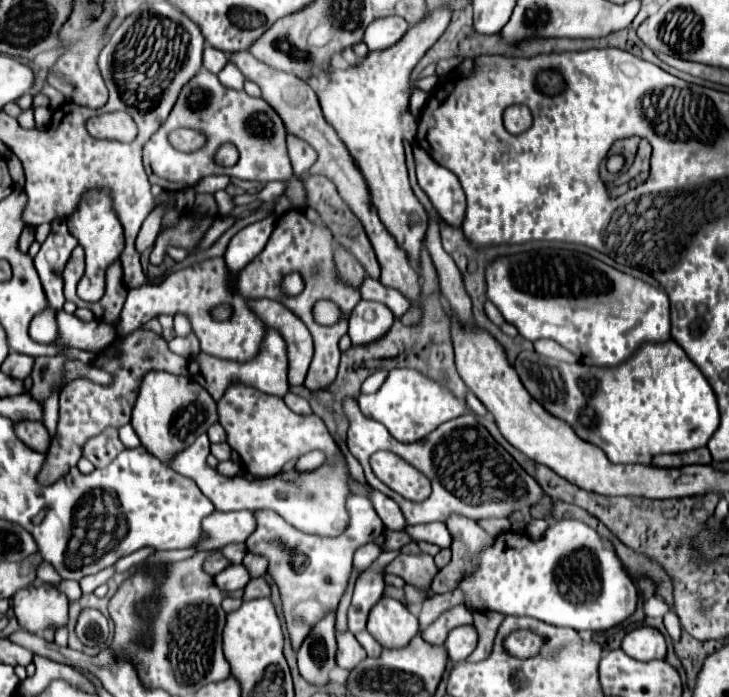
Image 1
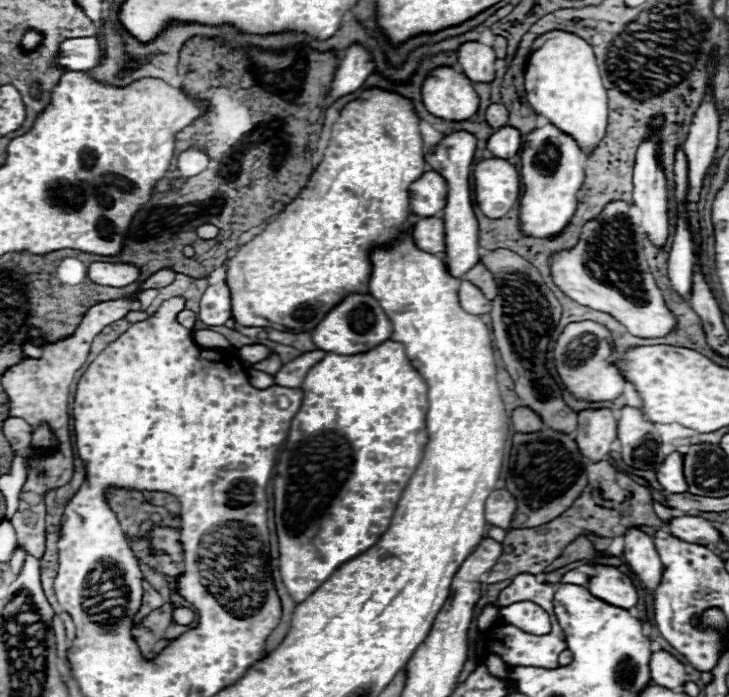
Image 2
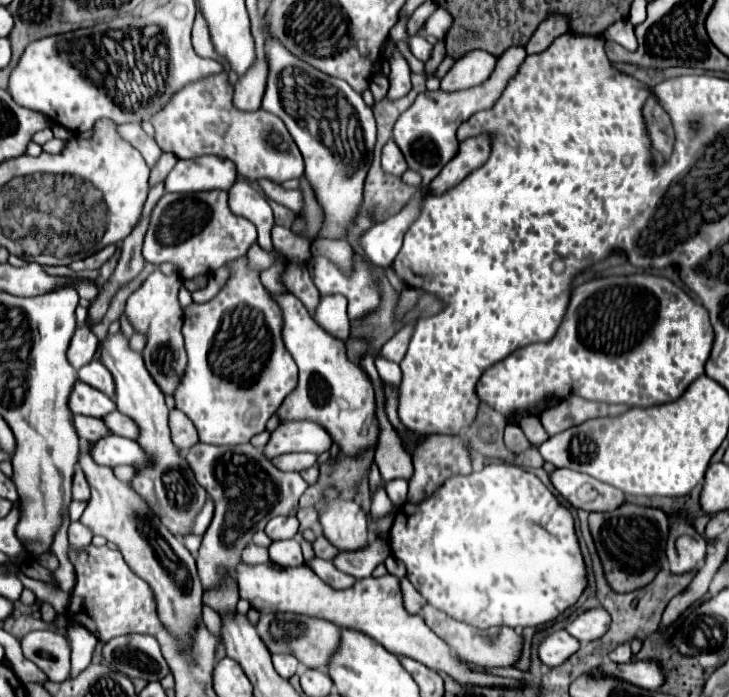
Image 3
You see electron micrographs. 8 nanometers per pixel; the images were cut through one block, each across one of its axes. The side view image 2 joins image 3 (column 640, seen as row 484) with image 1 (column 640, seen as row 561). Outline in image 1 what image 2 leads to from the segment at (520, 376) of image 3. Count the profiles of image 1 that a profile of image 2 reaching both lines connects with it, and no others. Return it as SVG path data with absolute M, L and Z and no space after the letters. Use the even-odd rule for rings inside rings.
M538 250L516 254L512 258L498 258L486 268L486 284L488 300L496 304L506 322L518 328L520 336L530 342L552 338L588 366L618 366L634 356L646 342L668 342L672 338L668 294L638 278L622 274L588 254L574 250Z

